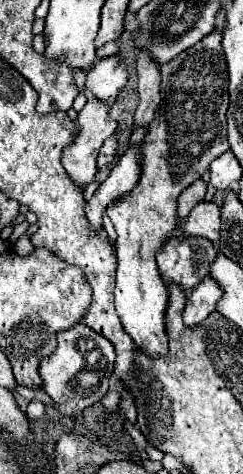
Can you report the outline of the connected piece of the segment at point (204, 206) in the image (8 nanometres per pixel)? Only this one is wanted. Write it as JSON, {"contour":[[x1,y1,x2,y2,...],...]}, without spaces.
{"contour":[[207,201,197,203,181,227,183,227,183,233,207,237,209,241,211,237,219,237,219,227,221,227,219,207]]}

